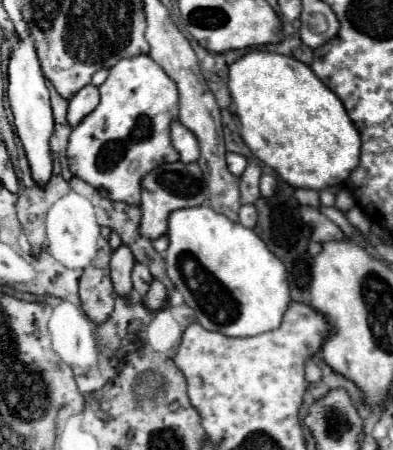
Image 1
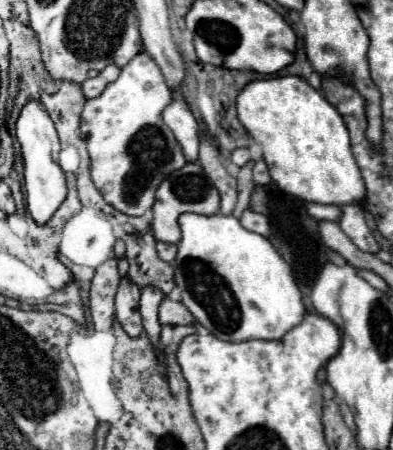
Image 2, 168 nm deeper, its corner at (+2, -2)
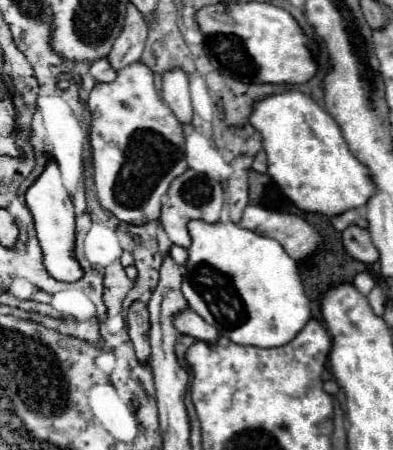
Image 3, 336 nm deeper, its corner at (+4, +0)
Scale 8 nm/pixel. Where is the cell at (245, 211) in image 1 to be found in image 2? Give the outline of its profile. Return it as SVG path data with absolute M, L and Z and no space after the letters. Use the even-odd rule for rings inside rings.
M245 210L243 216L241 216L241 224L243 228L251 230L251 232L257 232L261 236L269 236L271 234L271 228L269 228L269 220L263 216L263 214L257 214L253 210Z

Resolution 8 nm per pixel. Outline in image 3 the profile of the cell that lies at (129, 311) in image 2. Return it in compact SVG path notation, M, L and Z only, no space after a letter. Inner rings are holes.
M133 302L129 310L129 336L135 344L135 352L141 364L149 362L149 312L141 302Z

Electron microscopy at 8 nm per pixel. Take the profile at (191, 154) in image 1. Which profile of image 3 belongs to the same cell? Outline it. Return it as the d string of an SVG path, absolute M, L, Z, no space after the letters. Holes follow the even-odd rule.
M171 68L163 72L163 100L173 110L181 124L191 122L193 108L189 96L189 76L181 68Z

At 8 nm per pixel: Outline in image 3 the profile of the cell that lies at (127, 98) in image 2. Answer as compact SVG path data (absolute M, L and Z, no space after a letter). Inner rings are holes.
M133 62L119 70L115 82L95 84L87 104L93 114L91 148L93 148L93 168L95 168L93 178L95 178L95 192L99 204L125 224L141 226L151 220L159 220L161 198L165 196L173 178L181 176L187 170L187 162L183 152L185 136L181 124L177 122L169 106L165 106L165 102L159 98L153 84L153 72L145 64Z

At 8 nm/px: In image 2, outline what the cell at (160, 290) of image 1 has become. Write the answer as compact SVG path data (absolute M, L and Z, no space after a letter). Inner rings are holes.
M165 296L159 306L159 322L175 326L175 324L193 324L195 320L181 302L173 302L169 296Z

